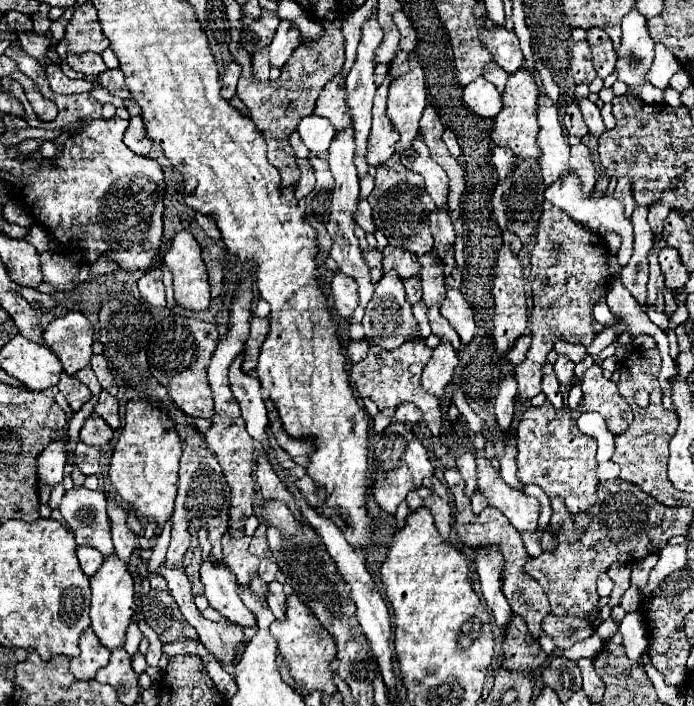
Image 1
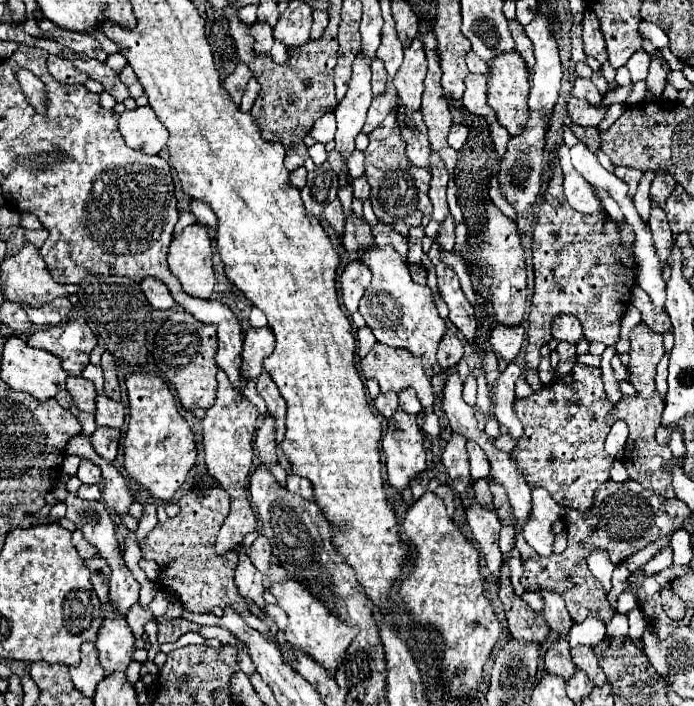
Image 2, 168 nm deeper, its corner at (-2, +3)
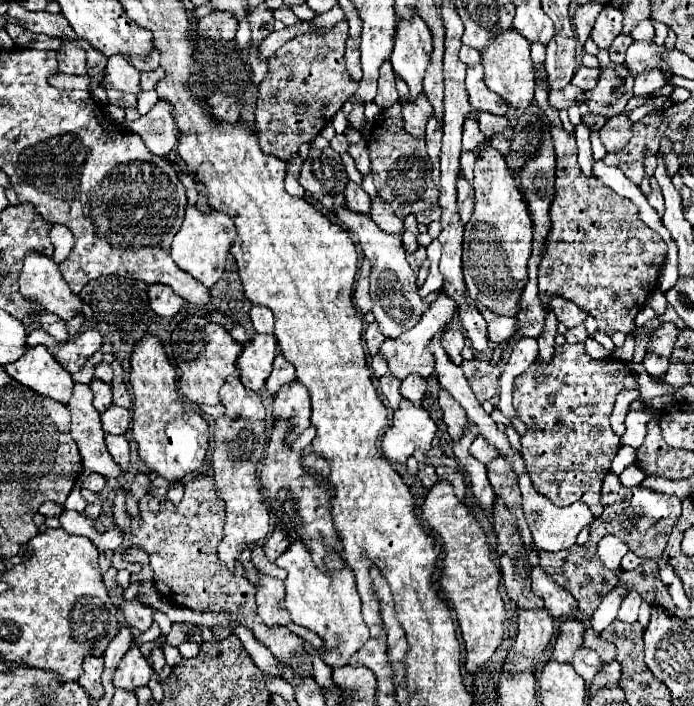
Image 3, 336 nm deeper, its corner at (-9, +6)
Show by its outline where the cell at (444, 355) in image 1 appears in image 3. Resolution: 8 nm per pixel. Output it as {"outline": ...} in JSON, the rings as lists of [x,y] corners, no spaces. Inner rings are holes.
{"outline":[[[445,330],[443,336],[441,336],[441,346],[445,348],[445,352],[453,360],[453,364],[461,366],[461,362],[463,362],[461,350],[465,346],[465,336],[459,330]]]}

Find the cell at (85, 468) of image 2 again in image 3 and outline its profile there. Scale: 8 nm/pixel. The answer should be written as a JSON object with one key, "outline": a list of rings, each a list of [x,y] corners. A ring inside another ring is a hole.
{"outline":[[[91,472],[85,480],[81,480],[81,488],[87,488],[87,490],[91,490],[91,492],[101,492],[103,490],[103,486],[105,486],[107,482],[105,482],[105,478],[101,476],[101,474],[97,474],[97,472]]]}

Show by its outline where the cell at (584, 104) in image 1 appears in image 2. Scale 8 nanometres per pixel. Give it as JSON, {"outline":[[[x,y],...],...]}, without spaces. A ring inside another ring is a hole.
{"outline":[[[578,77],[578,79],[574,81],[572,95],[578,97],[578,99],[586,99],[586,101],[590,101],[590,103],[598,103],[598,101],[602,99],[602,95],[600,95],[600,91],[596,89],[596,85],[594,85],[590,79],[582,79],[582,77]]]}

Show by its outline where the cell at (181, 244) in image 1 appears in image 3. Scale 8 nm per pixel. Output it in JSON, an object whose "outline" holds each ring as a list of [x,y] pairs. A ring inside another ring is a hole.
{"outline":[[[187,206],[181,230],[175,234],[171,244],[171,258],[181,270],[191,274],[205,288],[211,288],[225,270],[225,260],[233,240],[235,240],[235,226],[227,214],[217,210],[209,210],[207,214],[203,214],[195,206]]]}

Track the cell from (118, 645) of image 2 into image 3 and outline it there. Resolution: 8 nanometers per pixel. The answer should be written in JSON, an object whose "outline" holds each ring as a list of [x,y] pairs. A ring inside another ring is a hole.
{"outline":[[[133,644],[121,658],[113,676],[113,684],[123,690],[135,690],[139,686],[145,686],[151,674],[153,674],[153,668],[149,666],[147,658],[141,654],[139,646]]]}

